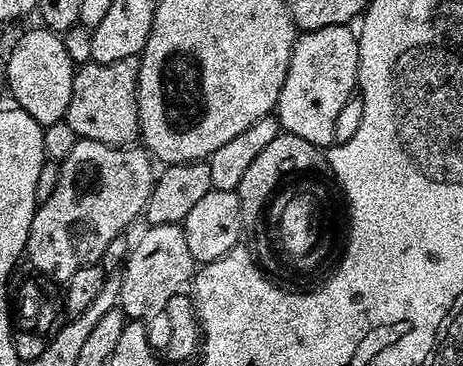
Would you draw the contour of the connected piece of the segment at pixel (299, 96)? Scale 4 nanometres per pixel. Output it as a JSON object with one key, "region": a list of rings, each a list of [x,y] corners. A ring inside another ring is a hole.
{"region":[[[349,25],[329,26],[299,33],[294,40],[288,76],[284,76],[284,88],[280,88],[276,107],[279,127],[319,148],[335,145],[338,117],[358,84],[358,36],[350,29]]]}

